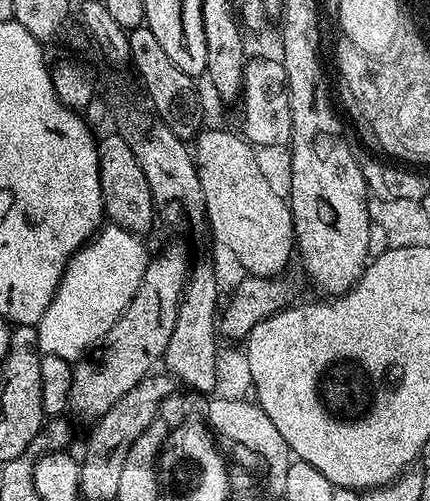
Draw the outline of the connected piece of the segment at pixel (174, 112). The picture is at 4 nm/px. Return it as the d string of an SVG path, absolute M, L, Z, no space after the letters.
M147 25L135 27L133 31L128 32L128 40L132 53L131 64L144 78L144 87L152 98L150 107L156 118L161 119L170 129L170 133L174 133L178 138L185 141L195 140L205 126L204 107L200 104L200 91L196 88L197 80L182 73L182 69L178 69L178 65L170 61L170 57L162 49L160 42L154 38L154 33L150 33Z

